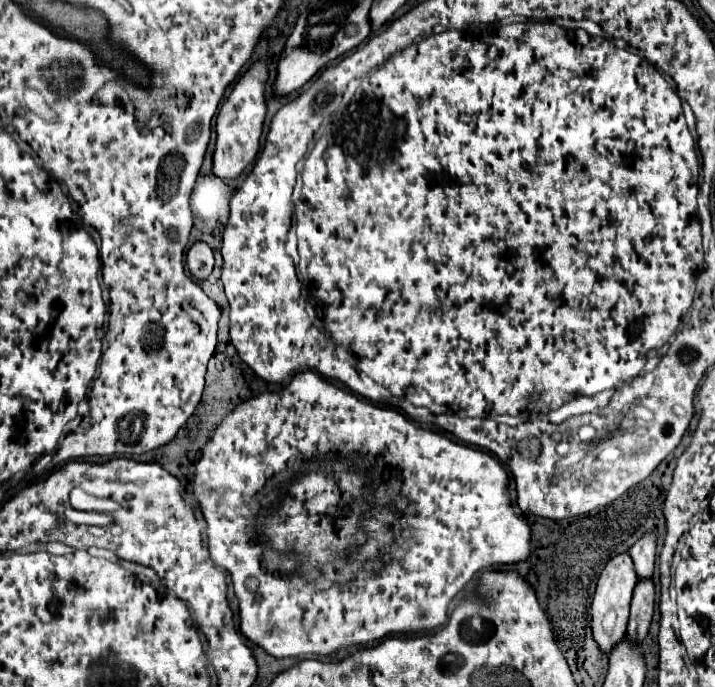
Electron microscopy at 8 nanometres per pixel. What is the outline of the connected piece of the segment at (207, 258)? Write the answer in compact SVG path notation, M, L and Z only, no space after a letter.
M195 242L187 252L187 266L195 278L205 280L213 270L213 250L205 242Z

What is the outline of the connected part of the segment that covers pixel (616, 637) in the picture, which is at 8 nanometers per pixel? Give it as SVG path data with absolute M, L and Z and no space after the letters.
M627 552L611 558L597 580L597 590L595 590L595 598L593 598L593 606L591 606L593 638L599 644L599 648L607 654L611 652L615 642L619 642L625 636L627 620L629 620L629 602L631 602L635 584L637 584L635 564Z

